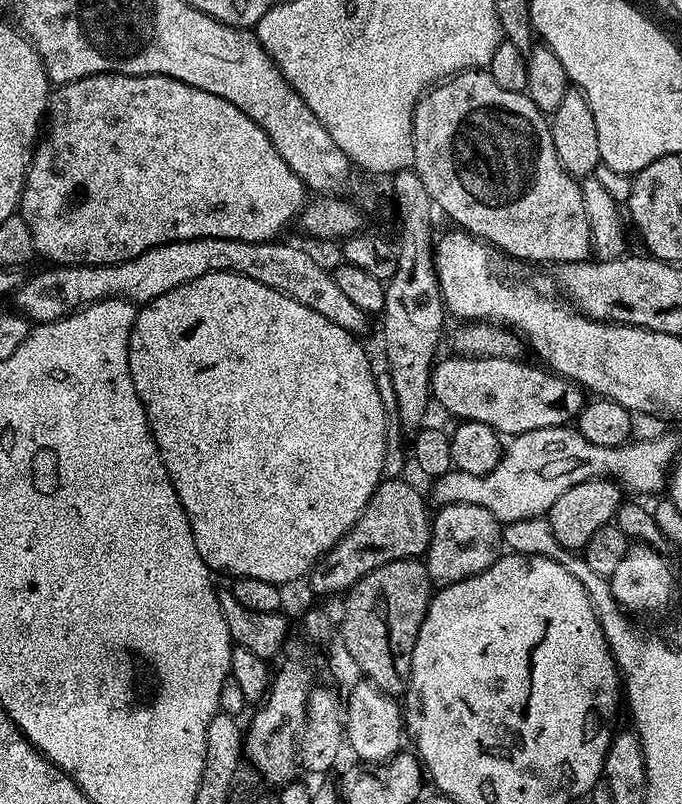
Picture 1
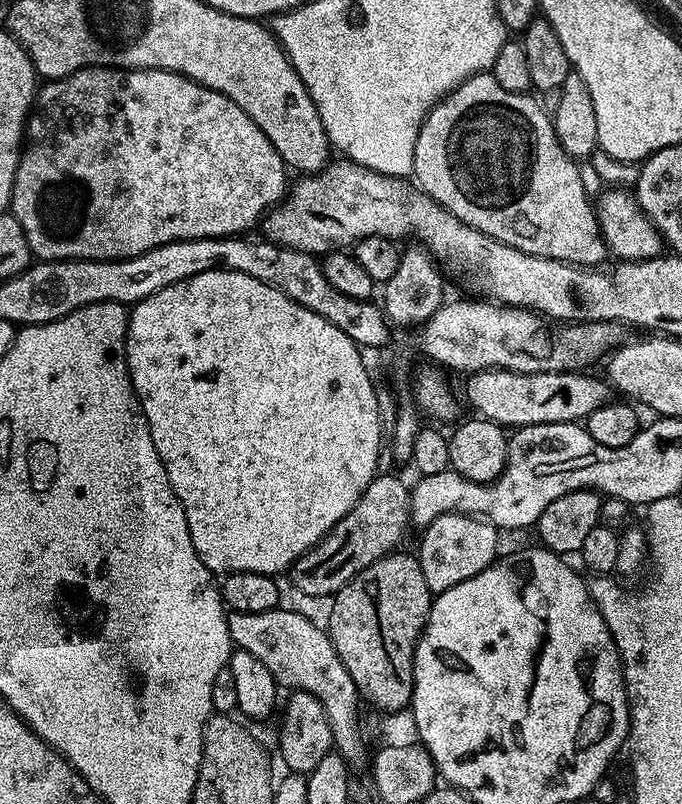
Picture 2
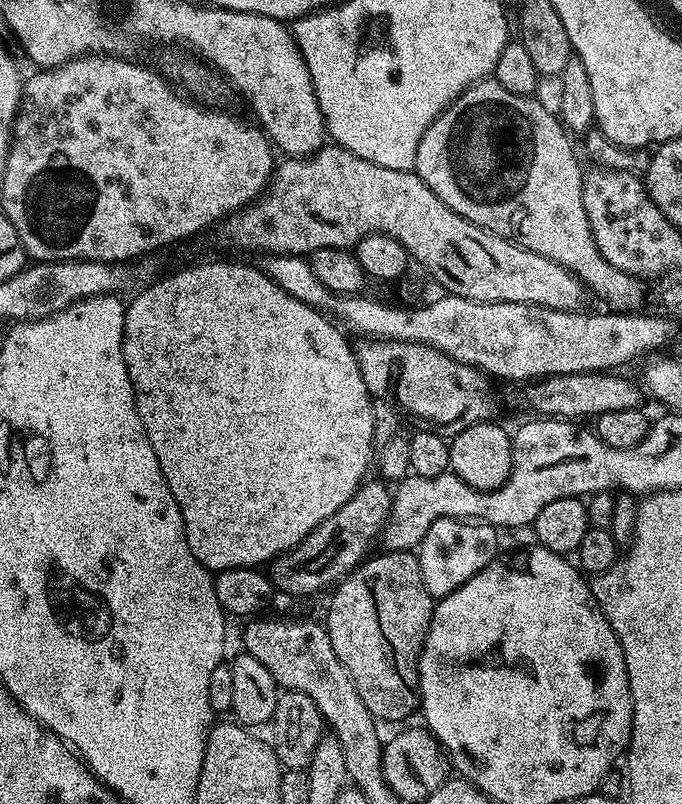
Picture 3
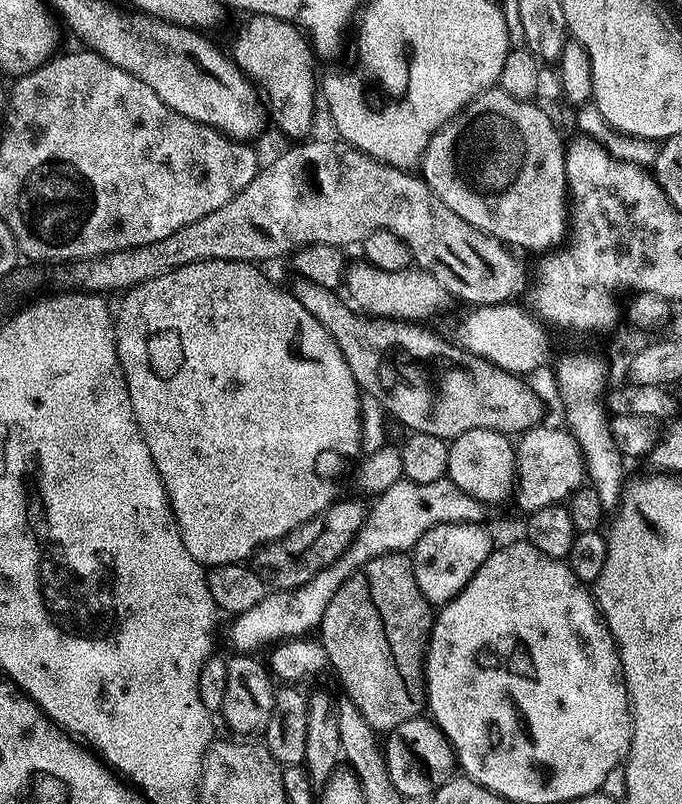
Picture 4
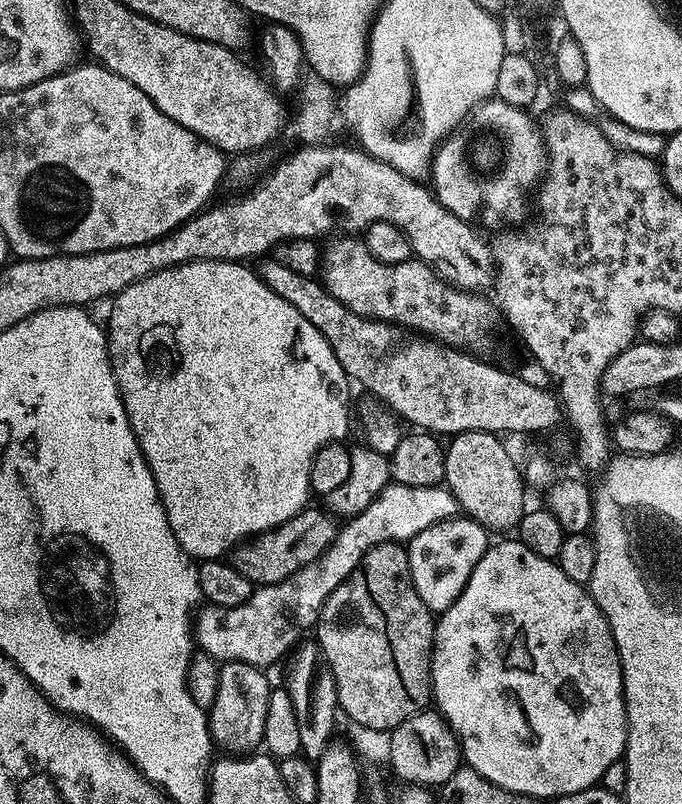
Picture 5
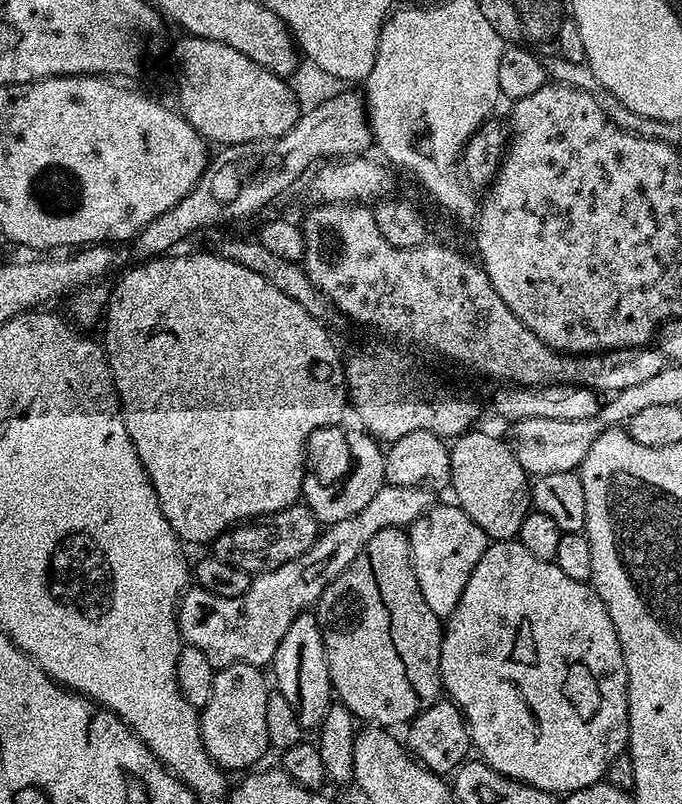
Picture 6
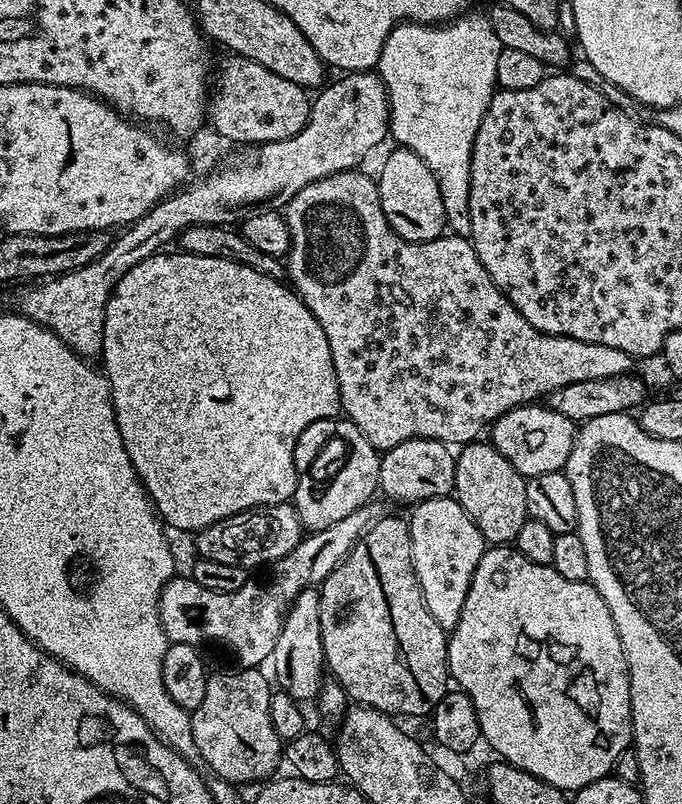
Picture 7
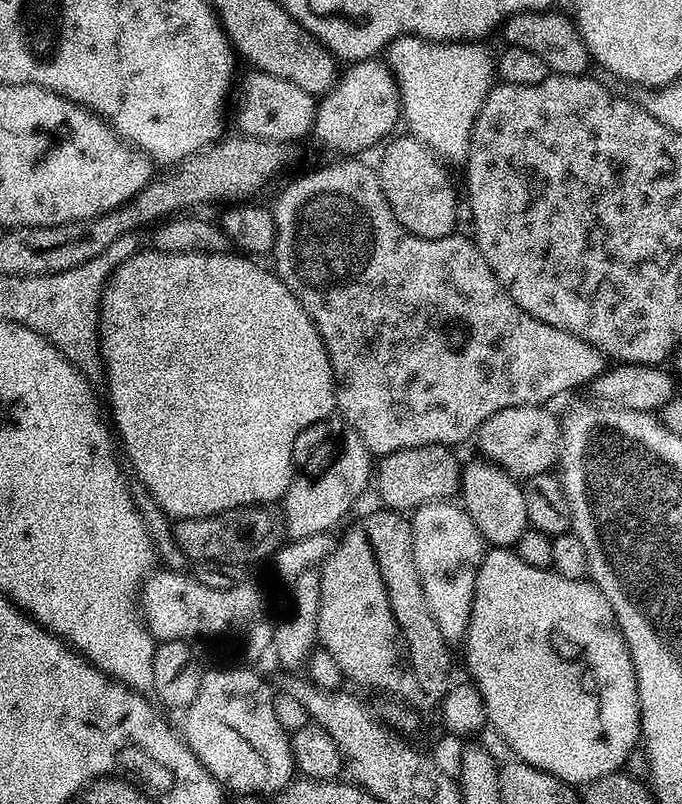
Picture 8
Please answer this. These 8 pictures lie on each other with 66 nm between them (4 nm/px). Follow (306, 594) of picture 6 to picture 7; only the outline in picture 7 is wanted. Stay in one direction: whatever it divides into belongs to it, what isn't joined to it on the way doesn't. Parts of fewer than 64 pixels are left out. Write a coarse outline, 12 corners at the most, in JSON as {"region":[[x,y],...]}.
{"region":[[376,503],[305,535],[268,584],[230,594],[173,576],[169,641],[225,644],[243,667],[271,657],[284,616],[386,514]]}

